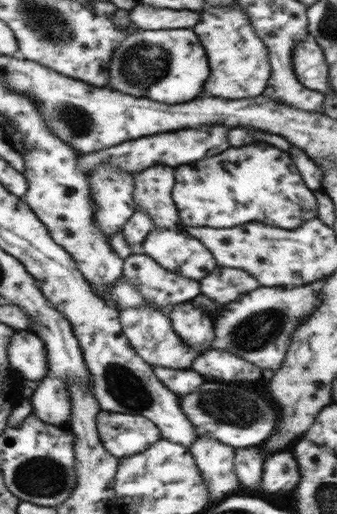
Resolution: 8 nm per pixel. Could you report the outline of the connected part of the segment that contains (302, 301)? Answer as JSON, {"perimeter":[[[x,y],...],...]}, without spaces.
{"perimeter":[[[303,285],[285,290],[285,288],[265,288],[265,286],[261,286],[259,290],[253,290],[247,296],[235,300],[235,302],[229,302],[227,306],[223,306],[223,310],[217,316],[213,317],[215,338],[211,341],[212,348],[227,350],[261,369],[279,370],[284,363],[293,331],[303,318],[307,318],[311,312],[315,311],[315,306],[319,302],[320,294],[313,288],[309,285]]]}

